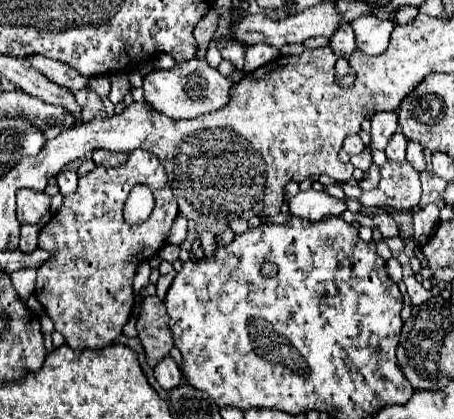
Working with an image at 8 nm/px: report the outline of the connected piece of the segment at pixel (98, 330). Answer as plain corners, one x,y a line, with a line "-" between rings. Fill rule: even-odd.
138,148
130,152
128,162
122,166
96,166
80,178
78,190
70,198
64,198
62,208
40,230
38,248
58,252
58,256
36,268
38,278
34,288
34,296
52,318
54,330
66,338
70,348
102,348
114,344
134,308
132,278
136,268
142,260
150,260
152,254
156,256
166,246
176,216
178,204
168,186
164,166
146,150
-
138,182
150,186
156,206
146,222
130,226
122,218
122,206

